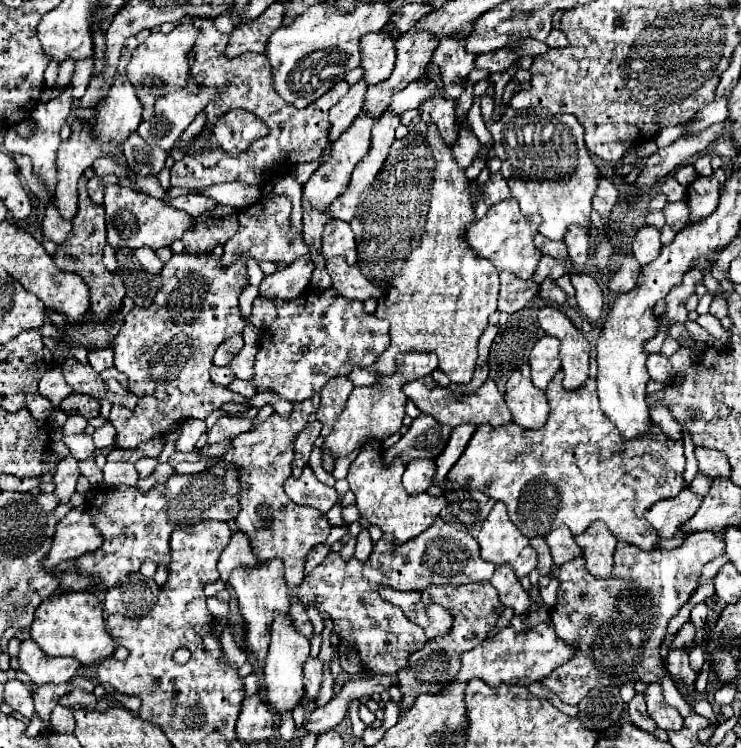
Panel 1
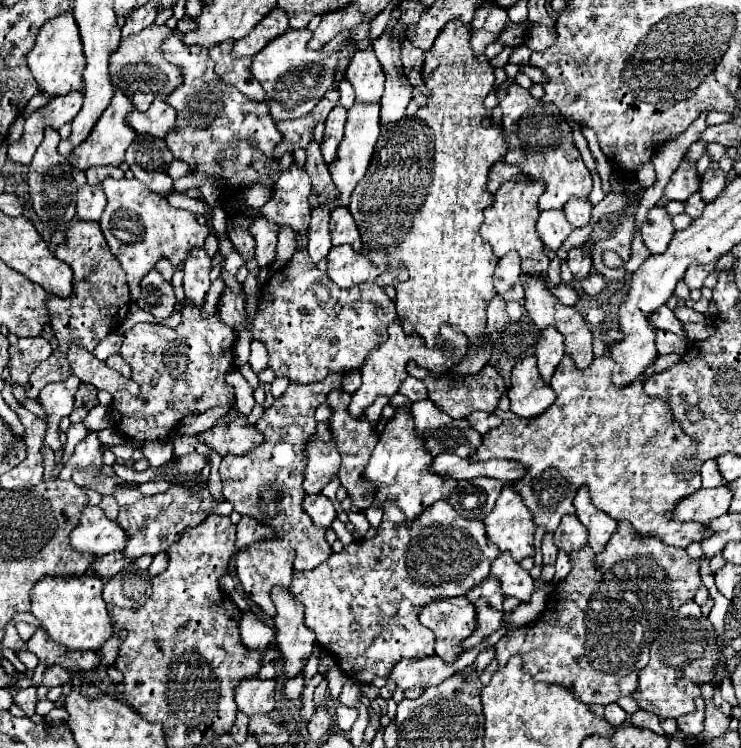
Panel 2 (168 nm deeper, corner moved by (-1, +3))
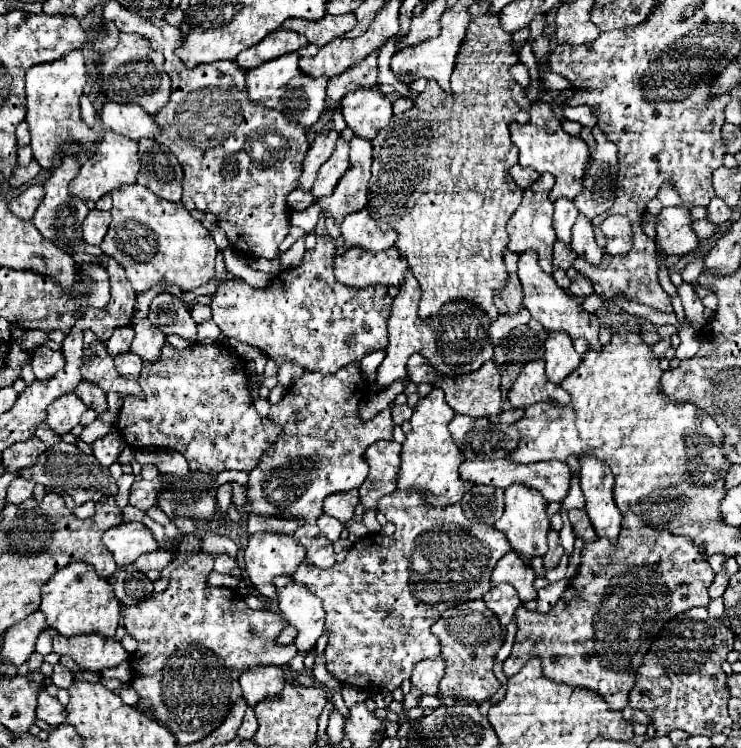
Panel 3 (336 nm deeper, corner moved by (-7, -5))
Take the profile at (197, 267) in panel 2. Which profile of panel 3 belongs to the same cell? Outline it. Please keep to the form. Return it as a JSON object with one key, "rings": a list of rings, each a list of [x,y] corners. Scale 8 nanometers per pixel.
{"rings":[[[196,304],[196,306],[190,310],[190,314],[192,314],[192,320],[194,320],[196,324],[202,324],[202,322],[206,322],[206,320],[212,318],[212,310],[210,310],[208,306],[204,306],[204,304]]]}

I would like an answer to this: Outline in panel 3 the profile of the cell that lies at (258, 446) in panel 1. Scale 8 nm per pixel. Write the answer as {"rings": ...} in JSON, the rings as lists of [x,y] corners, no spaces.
{"rings":[[[360,362],[346,364],[346,368],[340,368],[334,376],[324,376],[320,372],[304,370],[304,374],[288,388],[286,396],[270,408],[268,418],[272,422],[280,424],[284,432],[282,432],[282,436],[278,436],[274,448],[268,450],[260,458],[258,466],[250,472],[250,486],[246,488],[250,502],[244,506],[244,510],[248,514],[256,512],[262,516],[280,516],[280,518],[298,516],[298,518],[304,518],[306,524],[296,530],[294,538],[306,548],[306,556],[318,568],[330,568],[336,562],[332,542],[326,540],[322,536],[322,532],[318,532],[318,526],[316,526],[316,518],[322,514],[324,498],[328,494],[348,492],[348,490],[360,488],[368,476],[368,464],[364,460],[366,448],[378,440],[392,440],[394,424],[392,424],[390,408],[378,412],[368,422],[362,422],[358,418],[358,404],[364,396],[368,396],[368,384],[360,374]]]}

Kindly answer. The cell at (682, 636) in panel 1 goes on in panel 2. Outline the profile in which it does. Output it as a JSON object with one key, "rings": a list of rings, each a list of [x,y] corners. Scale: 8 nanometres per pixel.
{"rings":[[[686,602],[678,608],[672,624],[652,644],[648,666],[640,672],[638,688],[632,694],[640,708],[654,712],[658,718],[680,718],[694,710],[694,698],[700,696],[698,684],[710,682],[710,670],[716,664],[716,632],[708,618],[700,614],[696,602]]]}

